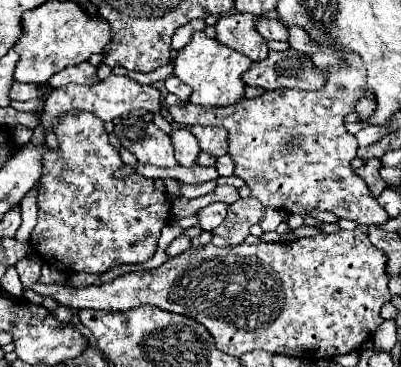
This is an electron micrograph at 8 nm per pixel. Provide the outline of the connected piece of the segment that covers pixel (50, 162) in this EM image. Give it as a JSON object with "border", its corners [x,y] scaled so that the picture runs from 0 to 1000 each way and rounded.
{"border":[[[165,305],[135,338],[145,371],[145,409],[115,398],[105,420],[105,480],[95,501],[95,605],[75,638],[75,676],[120,725],[150,741],[219,741],[259,747],[274,730],[304,719],[354,719],[389,687],[399,627],[424,610],[424,556],[409,523],[394,523],[374,485],[349,474],[284,485],[284,463],[299,463],[309,441],[294,409],[269,387],[259,332],[224,305]]]}

